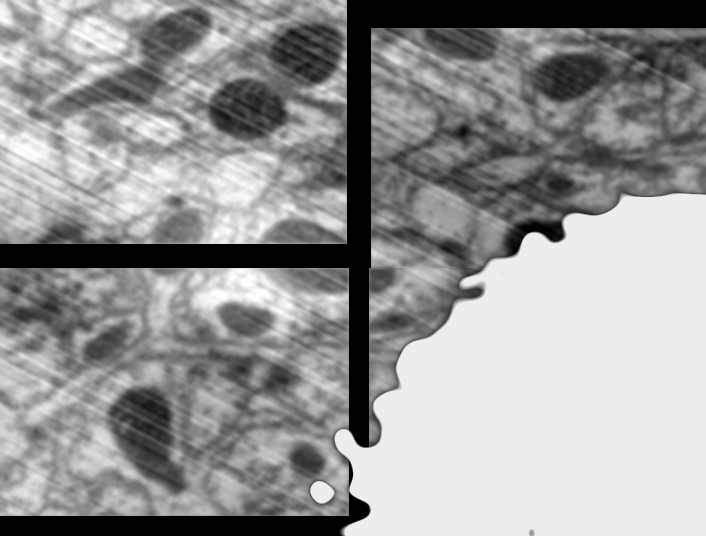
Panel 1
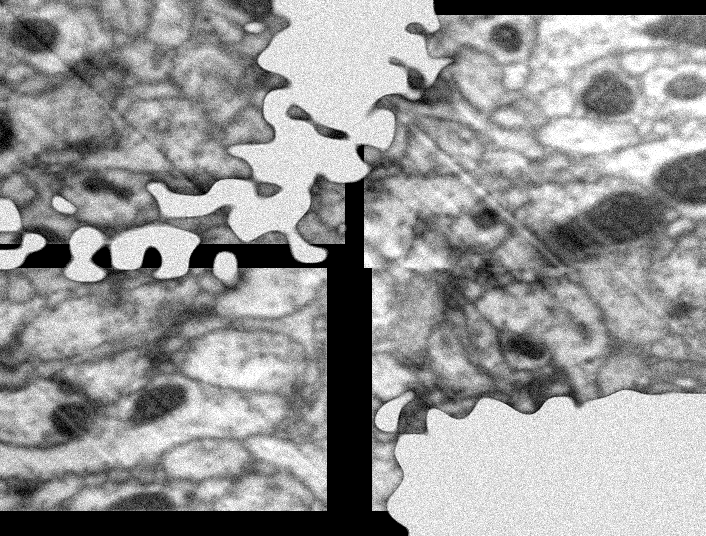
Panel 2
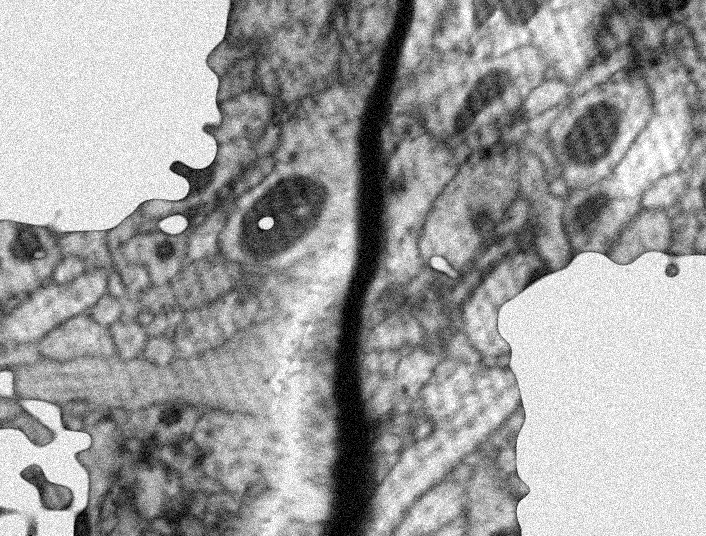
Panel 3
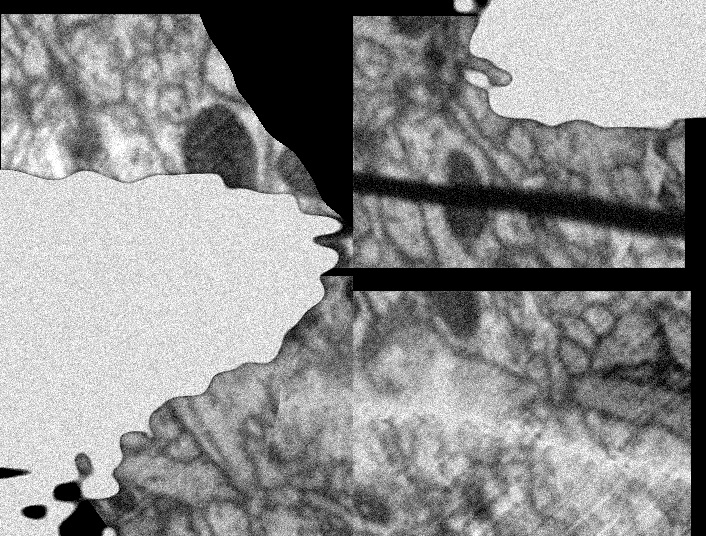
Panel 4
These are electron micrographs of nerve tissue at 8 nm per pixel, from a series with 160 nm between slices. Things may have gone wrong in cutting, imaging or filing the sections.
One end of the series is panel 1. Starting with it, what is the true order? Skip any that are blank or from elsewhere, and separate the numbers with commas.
1, 2, 4, 3

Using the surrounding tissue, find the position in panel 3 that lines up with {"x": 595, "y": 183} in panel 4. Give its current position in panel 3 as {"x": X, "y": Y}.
{"x": 450, "y": 128}

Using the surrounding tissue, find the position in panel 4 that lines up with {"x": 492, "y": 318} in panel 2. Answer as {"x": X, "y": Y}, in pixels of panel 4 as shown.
{"x": 401, "y": 510}

